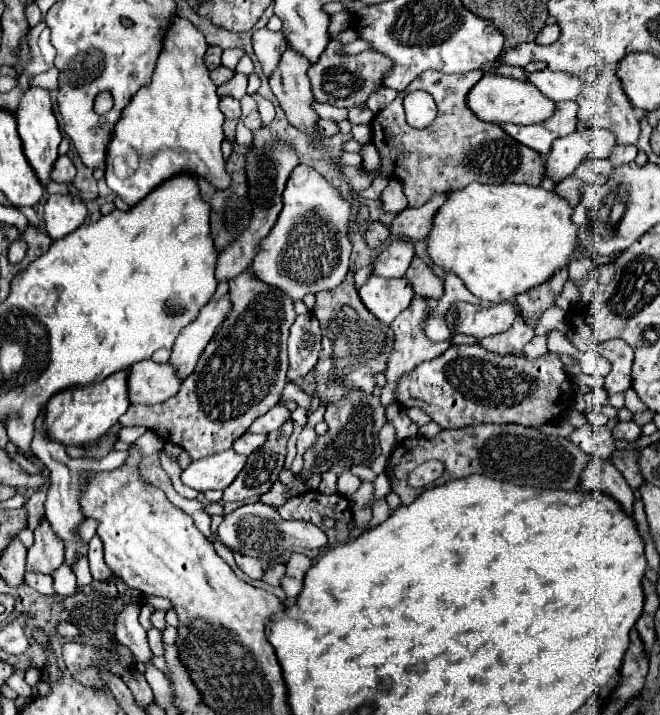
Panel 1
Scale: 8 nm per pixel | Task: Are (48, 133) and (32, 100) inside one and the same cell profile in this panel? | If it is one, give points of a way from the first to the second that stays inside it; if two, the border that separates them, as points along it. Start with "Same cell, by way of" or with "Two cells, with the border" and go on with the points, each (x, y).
Same cell, by way of (32, 117)

